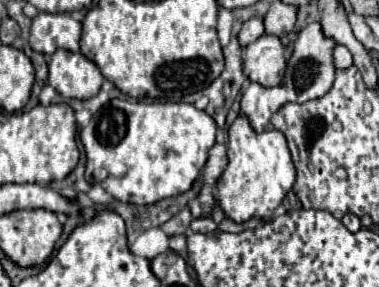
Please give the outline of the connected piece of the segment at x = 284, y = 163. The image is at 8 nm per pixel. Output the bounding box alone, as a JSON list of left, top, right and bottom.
[216,115,296,223]

